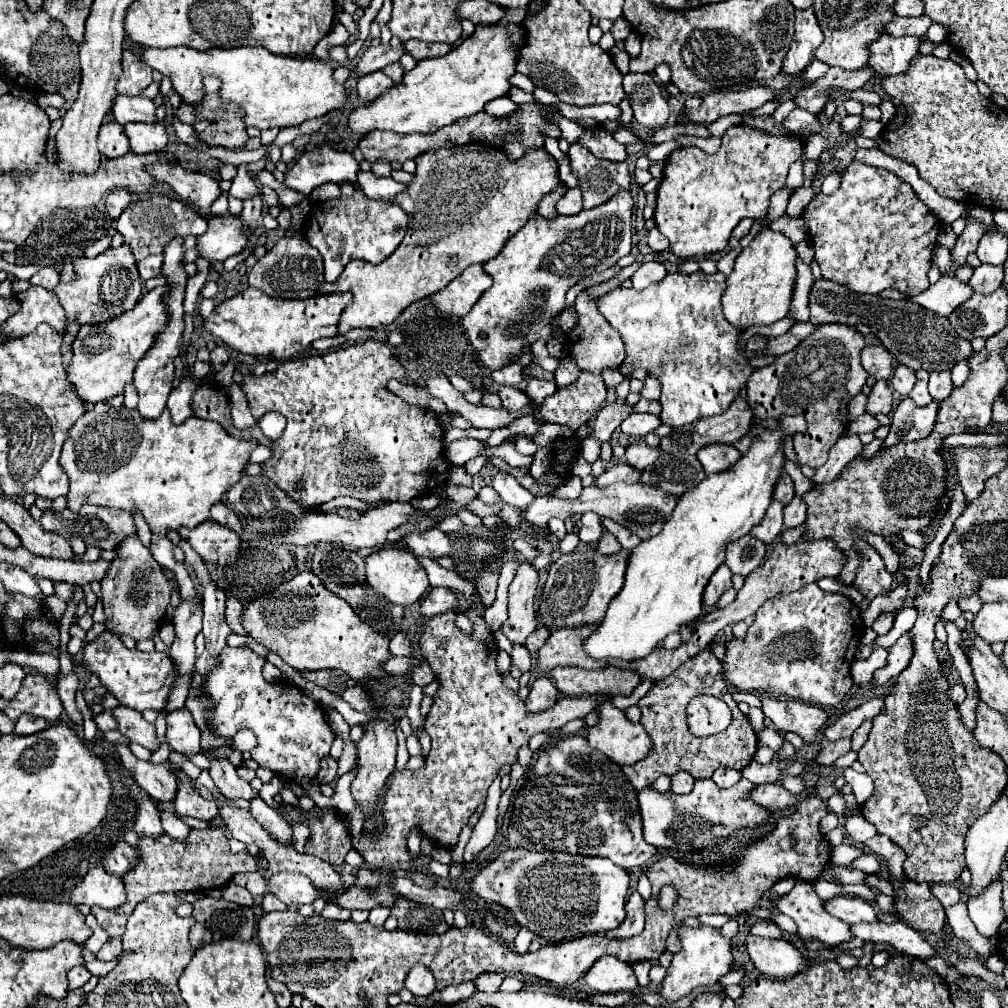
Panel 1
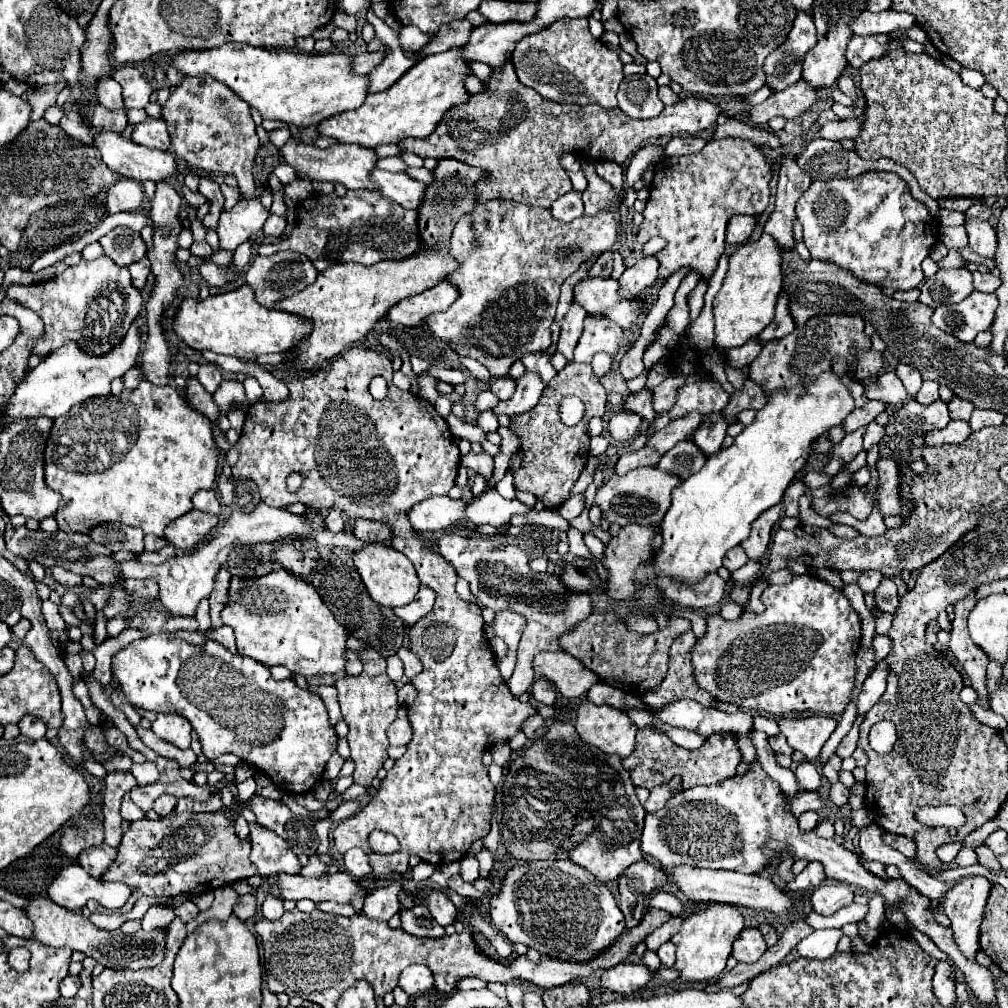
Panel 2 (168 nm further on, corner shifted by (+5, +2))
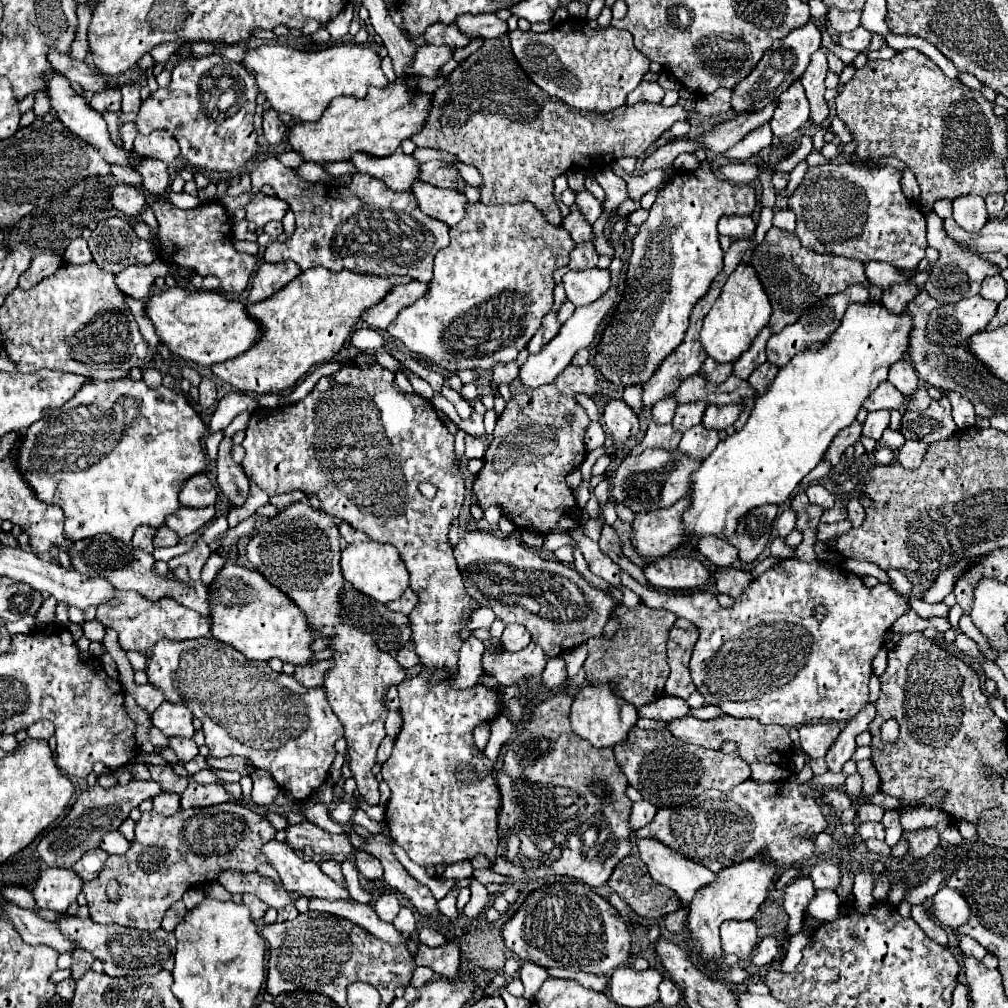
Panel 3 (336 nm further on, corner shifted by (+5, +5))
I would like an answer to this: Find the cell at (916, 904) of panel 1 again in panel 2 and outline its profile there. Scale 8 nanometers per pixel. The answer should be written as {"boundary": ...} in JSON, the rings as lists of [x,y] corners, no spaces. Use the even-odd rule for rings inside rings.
{"boundary":[[[754,765],[746,775],[736,775],[730,781],[720,781],[714,785],[698,785],[684,793],[678,793],[668,799],[668,807],[658,813],[648,813],[642,829],[640,849],[666,865],[694,865],[708,869],[728,869],[738,873],[760,873],[770,865],[780,865],[782,853],[790,853],[792,859],[822,861],[826,867],[826,877],[842,883],[850,883],[860,887],[864,893],[882,893],[886,897],[886,911],[902,909],[908,921],[930,935],[936,947],[948,955],[954,967],[964,975],[964,983],[970,987],[972,995],[980,1005],[996,1003],[996,985],[994,975],[988,967],[976,963],[976,959],[966,959],[954,941],[954,933],[950,927],[942,927],[934,921],[930,913],[930,899],[920,895],[906,881],[890,879],[882,881],[872,873],[866,873],[862,865],[858,865],[858,857],[850,851],[842,849],[840,843],[832,839],[822,839],[814,829],[802,831],[798,819],[788,809],[788,799],[784,797],[780,785],[770,779],[760,765]],[[778,853],[778,857],[776,857]],[[896,899],[904,899],[904,905],[896,905]]]}

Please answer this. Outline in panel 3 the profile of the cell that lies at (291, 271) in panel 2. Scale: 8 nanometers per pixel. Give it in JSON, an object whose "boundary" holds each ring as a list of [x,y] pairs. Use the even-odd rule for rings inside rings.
{"boundary":[[[262,262],[254,274],[250,292],[248,292],[248,304],[260,302],[270,298],[274,292],[290,284],[296,276],[300,276],[300,266],[296,262]]]}

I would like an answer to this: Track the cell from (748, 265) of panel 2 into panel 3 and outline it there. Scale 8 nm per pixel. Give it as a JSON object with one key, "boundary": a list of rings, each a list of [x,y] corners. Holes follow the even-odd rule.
{"boundary":[[[738,264],[738,268],[728,276],[722,294],[704,318],[700,340],[706,354],[720,364],[738,360],[740,354],[750,348],[756,334],[768,324],[770,314],[772,306],[766,298],[766,292],[762,290],[762,282],[758,282],[758,274],[754,274],[754,270],[750,270],[748,264]]]}

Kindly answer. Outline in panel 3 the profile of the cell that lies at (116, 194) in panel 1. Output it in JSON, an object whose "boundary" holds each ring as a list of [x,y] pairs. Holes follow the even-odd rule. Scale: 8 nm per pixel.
{"boundary":[[[118,184],[112,190],[112,206],[126,216],[140,216],[146,210],[146,196],[136,186]]]}

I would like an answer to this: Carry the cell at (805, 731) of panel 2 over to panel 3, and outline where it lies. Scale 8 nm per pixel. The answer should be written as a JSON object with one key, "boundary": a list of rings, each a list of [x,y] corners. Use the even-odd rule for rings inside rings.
{"boundary":[[[816,722],[810,726],[800,726],[798,732],[800,732],[802,750],[810,758],[820,758],[826,756],[826,750],[838,738],[840,726],[836,722]]]}

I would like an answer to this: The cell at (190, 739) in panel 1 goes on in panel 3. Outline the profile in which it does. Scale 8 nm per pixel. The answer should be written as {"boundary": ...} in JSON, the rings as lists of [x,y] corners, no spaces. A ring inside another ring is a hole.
{"boundary":[[[162,702],[152,712],[152,724],[164,734],[164,736],[180,736],[180,738],[192,738],[192,714],[184,704],[172,704]]]}

